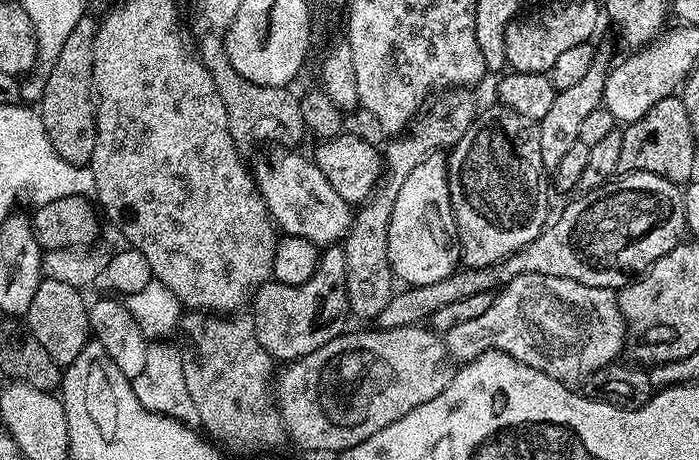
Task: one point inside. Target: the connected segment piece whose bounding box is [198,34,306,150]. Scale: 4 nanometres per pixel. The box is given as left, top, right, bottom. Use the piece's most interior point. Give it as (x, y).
(255, 113)

